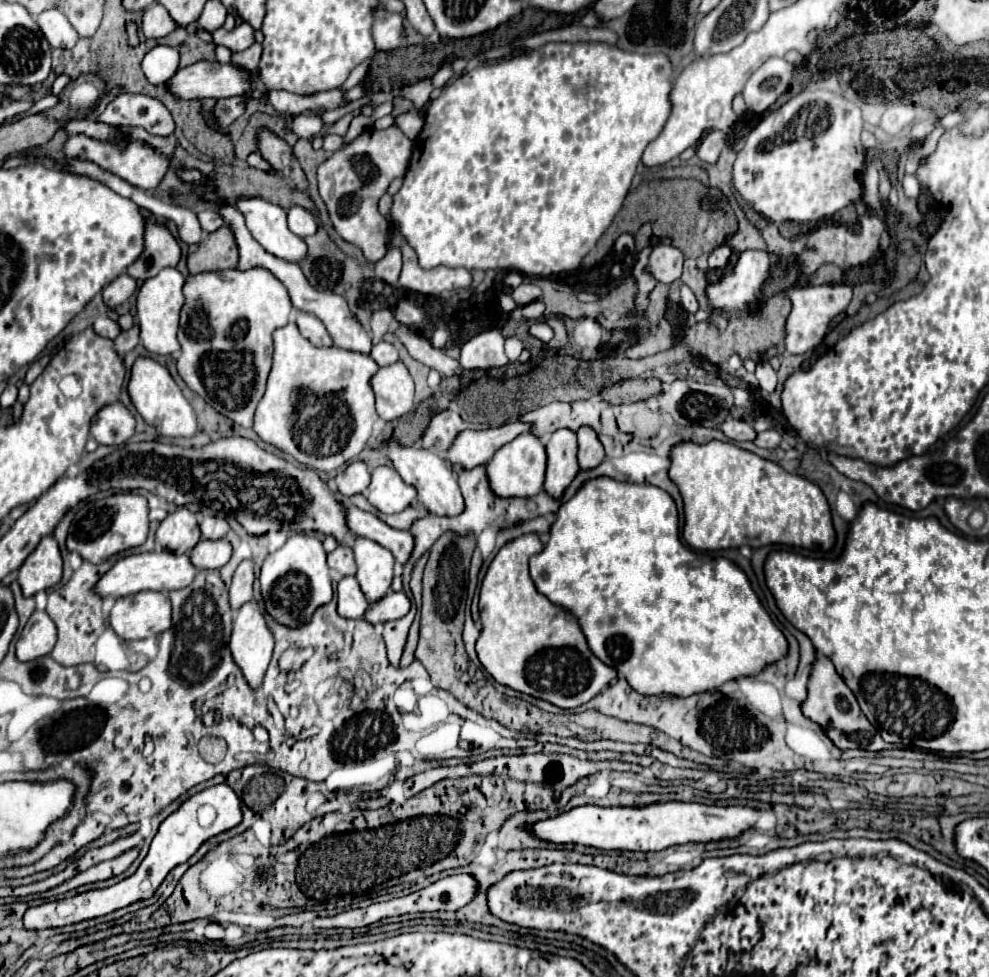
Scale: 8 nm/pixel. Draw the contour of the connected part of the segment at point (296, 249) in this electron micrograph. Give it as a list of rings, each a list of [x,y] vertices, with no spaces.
[[[241,198],[237,210],[245,216],[253,238],[273,256],[299,264],[307,256],[307,244],[287,228],[287,212],[263,198]]]

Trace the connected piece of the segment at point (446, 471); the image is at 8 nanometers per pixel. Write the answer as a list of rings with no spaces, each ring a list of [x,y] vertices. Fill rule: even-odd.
[[[389,438],[381,444],[381,450],[385,450],[387,458],[393,462],[393,468],[399,472],[399,476],[415,486],[417,490],[417,500],[433,514],[437,516],[455,516],[463,512],[463,496],[457,486],[457,474],[445,460],[441,460],[437,454],[431,454],[423,448],[417,446],[401,446],[395,438]]]

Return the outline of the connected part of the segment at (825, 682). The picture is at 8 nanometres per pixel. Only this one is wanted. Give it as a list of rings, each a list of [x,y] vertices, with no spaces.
[[[817,654],[815,662],[813,662],[813,670],[809,676],[809,684],[807,684],[807,698],[801,704],[801,712],[805,718],[809,718],[811,722],[819,724],[823,728],[823,732],[831,738],[831,742],[839,748],[839,750],[847,750],[847,748],[861,748],[861,750],[871,750],[871,752],[879,752],[879,750],[889,750],[893,748],[891,744],[887,744],[879,732],[869,724],[869,720],[863,716],[853,692],[845,686],[845,682],[841,680],[841,676],[835,672],[833,662],[823,656]]]

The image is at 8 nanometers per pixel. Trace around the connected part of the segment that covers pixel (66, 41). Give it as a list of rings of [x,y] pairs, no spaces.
[[[57,8],[41,12],[37,16],[37,24],[39,24],[41,32],[45,34],[47,42],[51,44],[51,48],[73,48],[79,40],[77,32],[71,26],[71,22],[67,20],[67,16],[63,12],[59,12]]]

